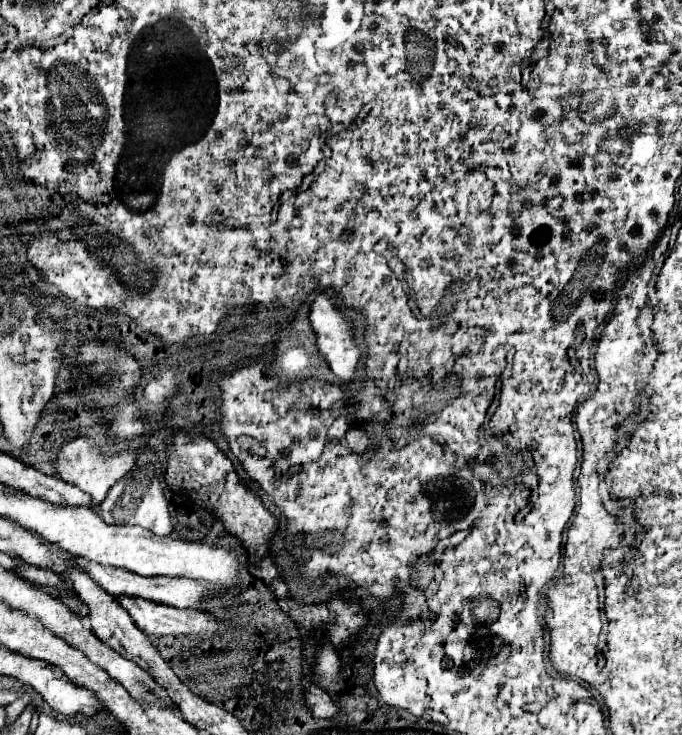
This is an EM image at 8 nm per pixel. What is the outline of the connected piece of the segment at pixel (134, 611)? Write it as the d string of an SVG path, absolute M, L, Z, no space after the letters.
M114 597L124 607L132 621L146 635L212 635L216 633L218 619L212 613L200 613L194 609L174 609L142 597Z

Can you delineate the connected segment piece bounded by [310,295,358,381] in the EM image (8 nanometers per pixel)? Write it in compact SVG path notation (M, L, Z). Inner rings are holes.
M322 295L312 305L310 323L318 335L320 353L328 359L330 369L342 381L350 381L358 363L358 347L344 313L334 309L332 301Z

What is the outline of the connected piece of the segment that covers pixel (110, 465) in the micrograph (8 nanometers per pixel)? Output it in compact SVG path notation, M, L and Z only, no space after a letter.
M78 437L60 449L60 453L54 459L54 469L56 469L56 477L64 479L66 483L80 487L84 493L90 495L90 499L92 499L90 505L98 507L106 499L106 493L110 491L110 487L114 487L132 469L134 461L136 461L136 453L132 453L132 451L116 453L112 457L104 457L104 455L96 453L96 449L92 449L88 439Z

